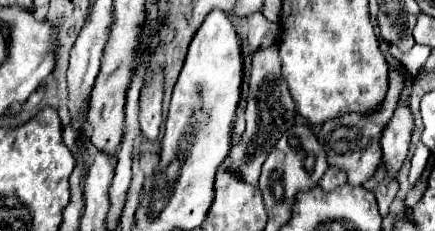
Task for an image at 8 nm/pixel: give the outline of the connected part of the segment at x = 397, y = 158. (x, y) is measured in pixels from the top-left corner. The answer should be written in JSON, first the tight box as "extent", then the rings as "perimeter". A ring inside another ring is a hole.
{"extent":[380,103,414,177],"perimeter":[[[398,103],[380,139],[382,151],[384,151],[384,163],[390,177],[398,175],[402,161],[408,155],[412,131],[414,131],[414,115],[406,103]]]}

